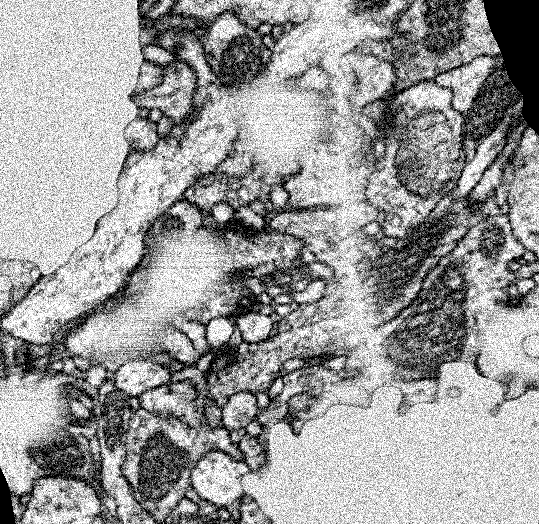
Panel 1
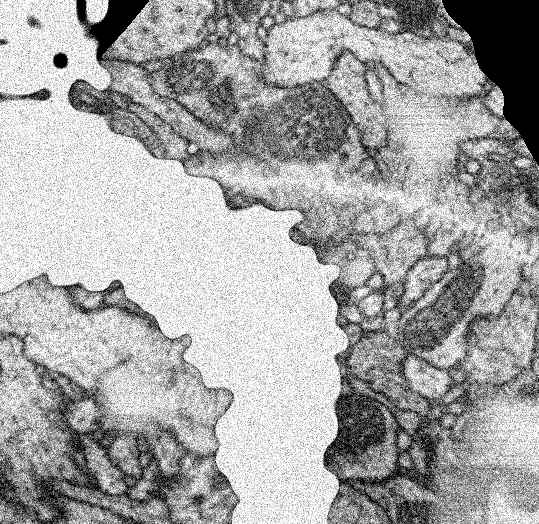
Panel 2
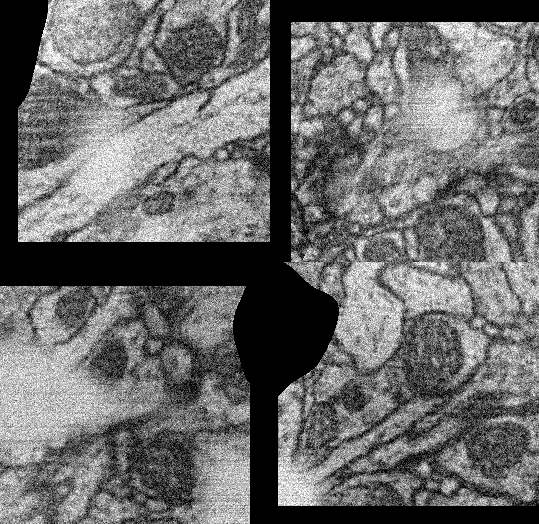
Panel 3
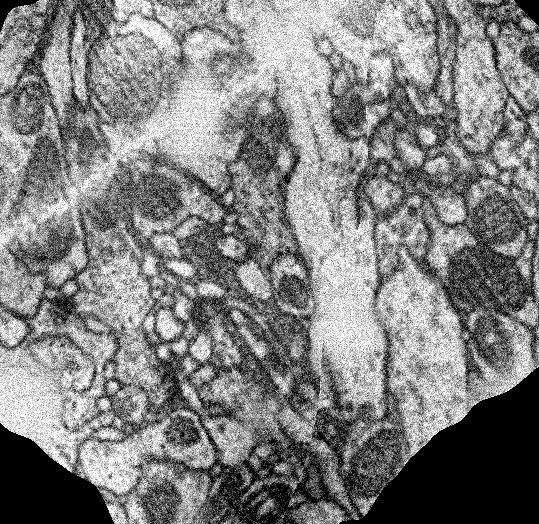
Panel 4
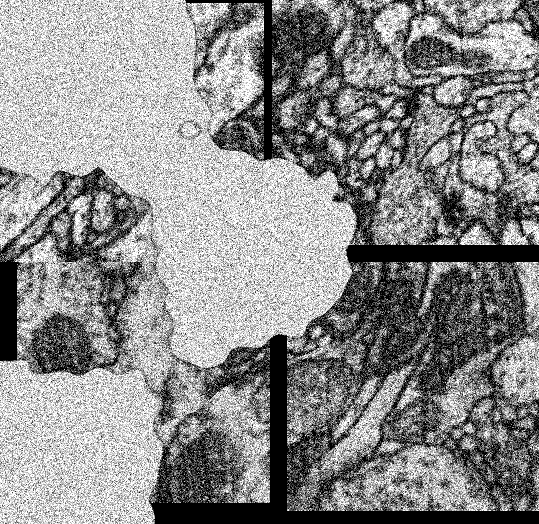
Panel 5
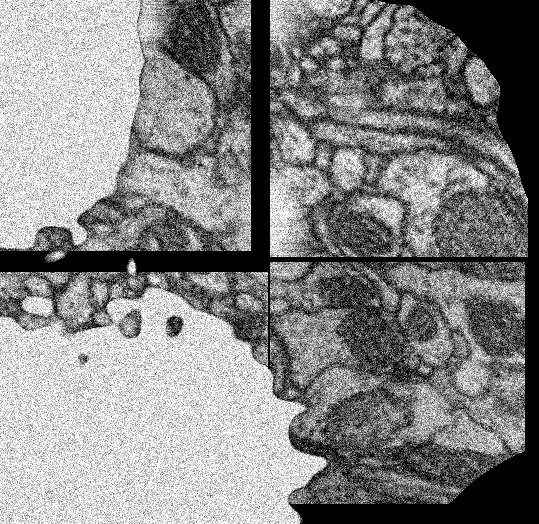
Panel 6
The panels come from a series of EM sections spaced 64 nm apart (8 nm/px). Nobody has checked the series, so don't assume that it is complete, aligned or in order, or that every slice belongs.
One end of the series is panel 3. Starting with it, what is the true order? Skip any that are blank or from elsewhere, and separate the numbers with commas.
3, 2, 5, 4, 1, 6

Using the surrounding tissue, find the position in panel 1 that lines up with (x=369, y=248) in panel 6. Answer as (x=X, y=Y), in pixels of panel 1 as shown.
(x=252, y=62)

